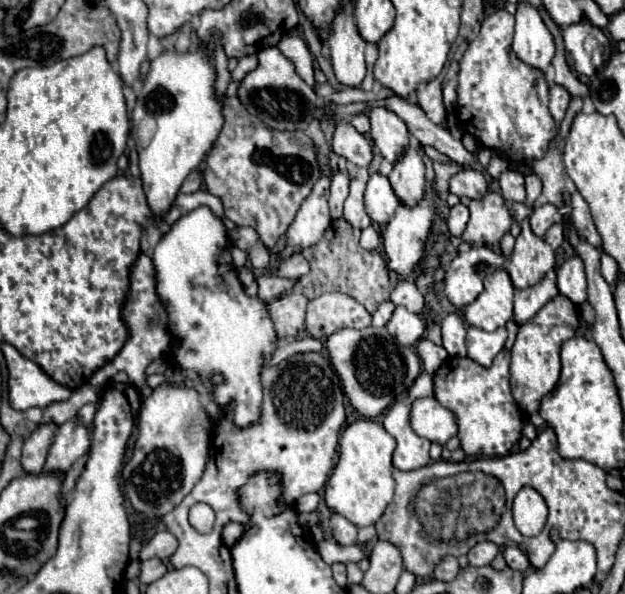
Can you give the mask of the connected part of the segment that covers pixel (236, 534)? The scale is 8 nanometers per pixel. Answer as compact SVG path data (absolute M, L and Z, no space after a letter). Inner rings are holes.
M226 523L224 531L222 531L222 539L228 547L232 547L242 537L242 533L244 533L244 527L240 523Z

